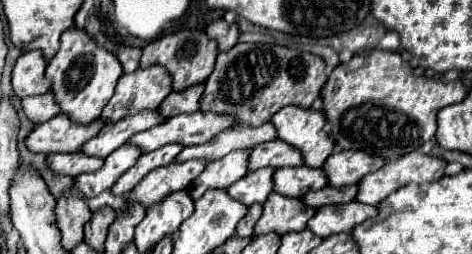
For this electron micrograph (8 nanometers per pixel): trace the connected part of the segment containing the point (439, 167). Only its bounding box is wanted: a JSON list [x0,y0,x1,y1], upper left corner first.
[357,152,447,204]

